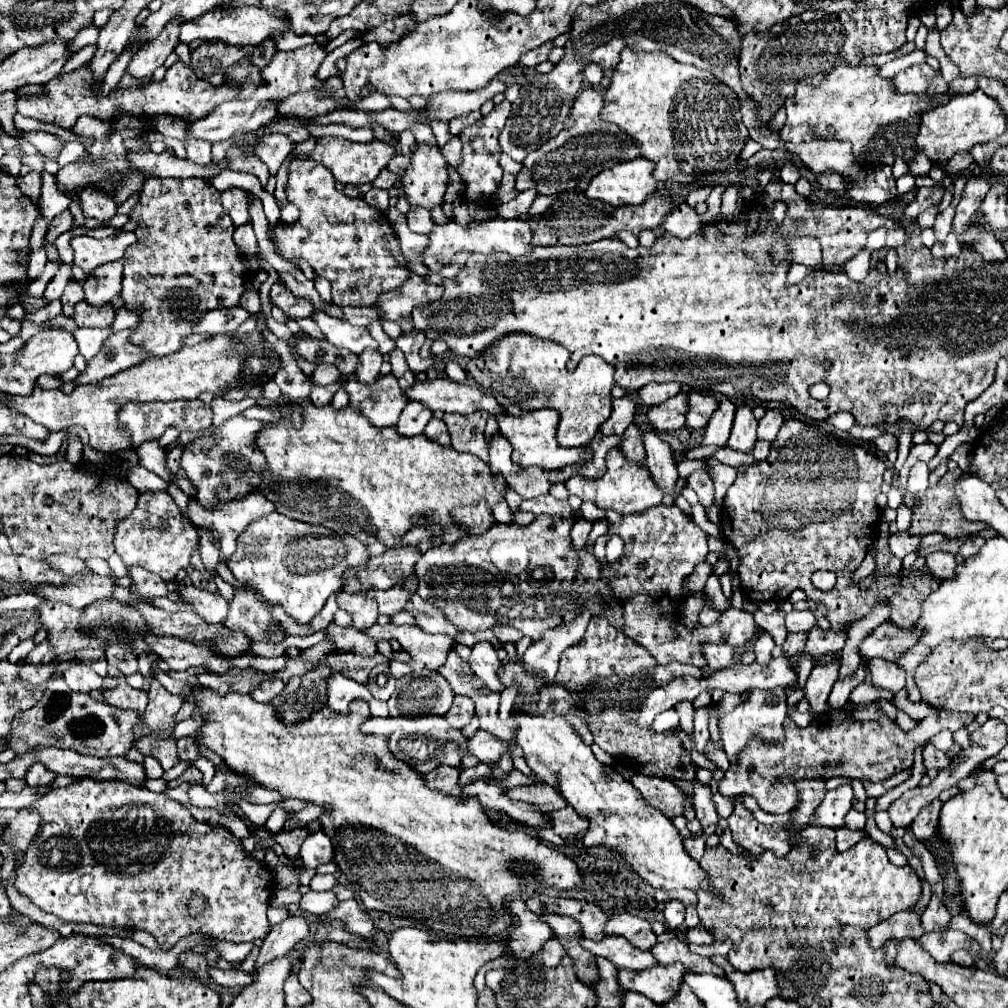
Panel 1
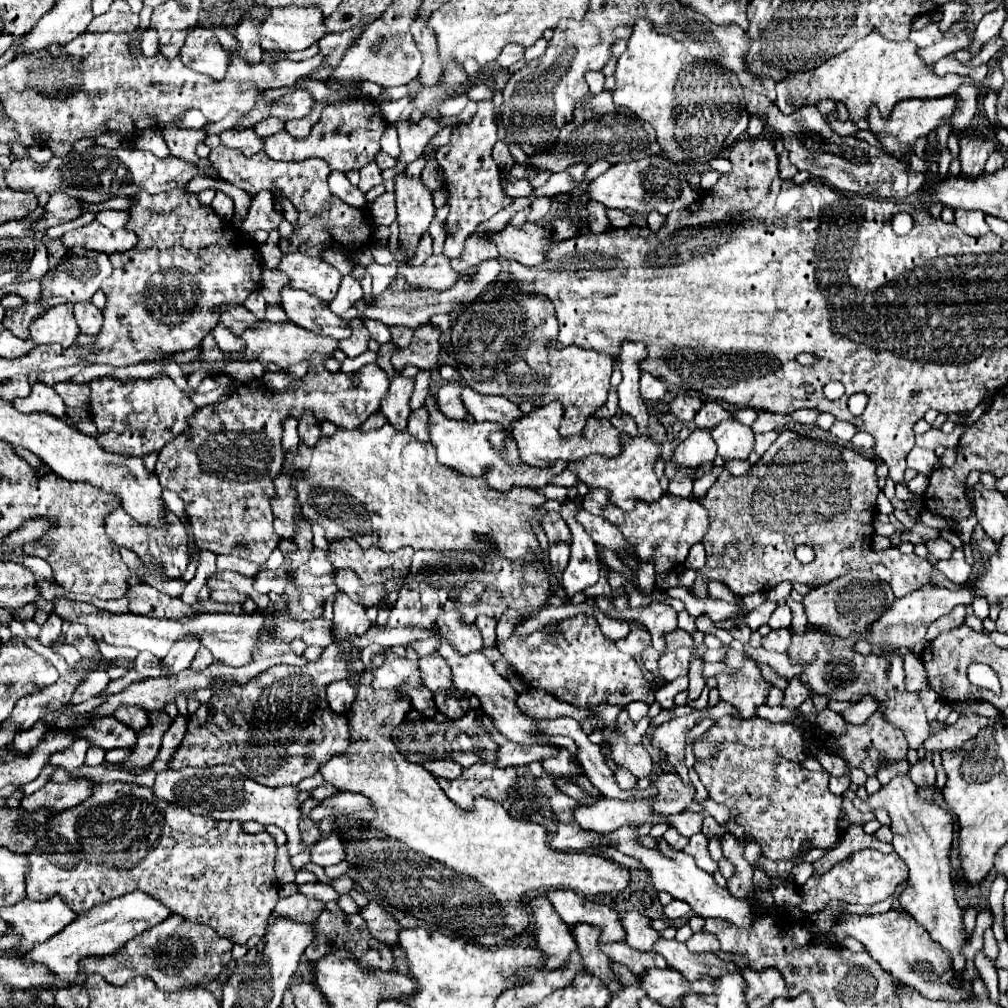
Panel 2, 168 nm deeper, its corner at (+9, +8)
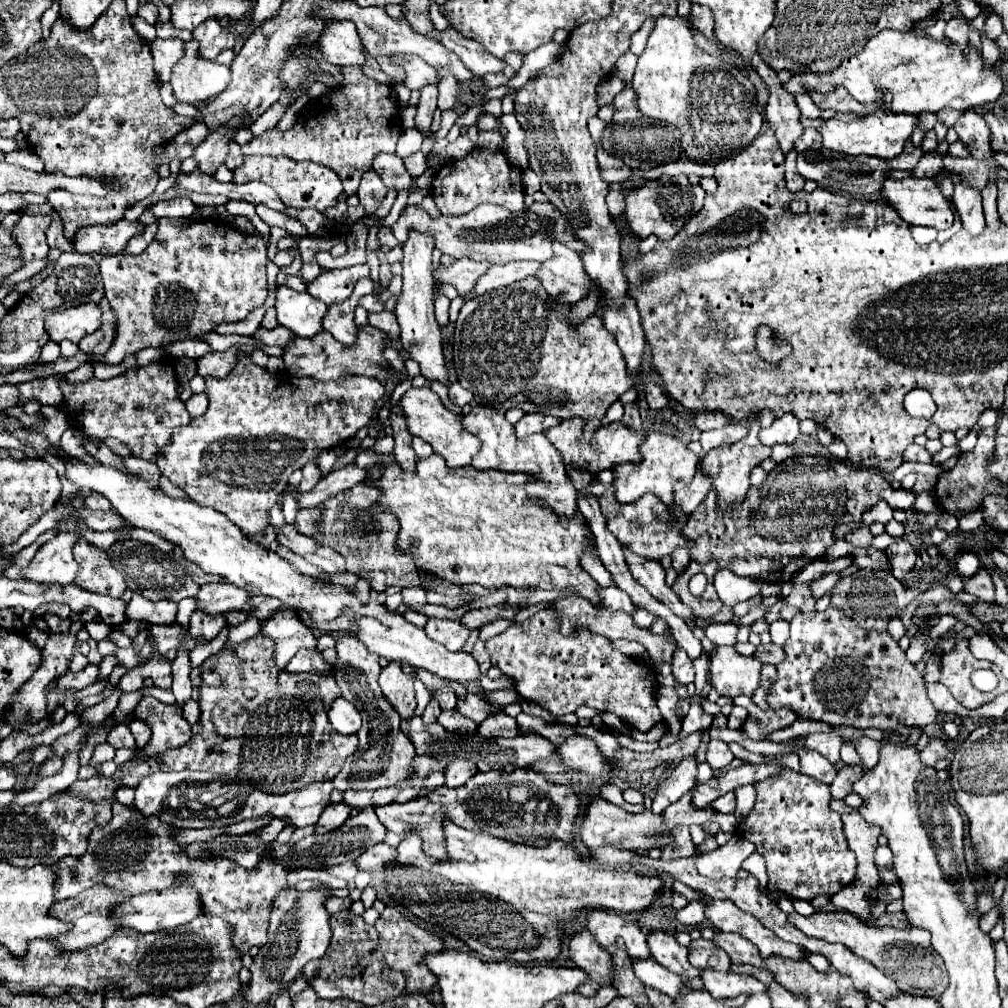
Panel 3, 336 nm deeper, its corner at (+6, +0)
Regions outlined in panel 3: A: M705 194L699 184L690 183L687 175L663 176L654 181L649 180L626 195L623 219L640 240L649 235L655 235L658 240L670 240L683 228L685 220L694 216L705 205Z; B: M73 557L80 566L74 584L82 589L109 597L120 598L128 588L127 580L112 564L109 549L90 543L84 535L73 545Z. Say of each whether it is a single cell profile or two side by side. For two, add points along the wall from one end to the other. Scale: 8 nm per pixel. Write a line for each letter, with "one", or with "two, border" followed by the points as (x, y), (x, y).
A: one
B: one

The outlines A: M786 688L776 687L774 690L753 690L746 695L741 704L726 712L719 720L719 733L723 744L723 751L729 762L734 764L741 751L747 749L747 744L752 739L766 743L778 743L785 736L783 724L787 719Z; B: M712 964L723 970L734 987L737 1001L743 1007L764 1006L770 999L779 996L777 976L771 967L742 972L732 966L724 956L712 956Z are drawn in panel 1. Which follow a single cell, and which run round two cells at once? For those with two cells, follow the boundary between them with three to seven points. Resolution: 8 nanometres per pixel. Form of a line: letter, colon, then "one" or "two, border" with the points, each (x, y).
A: one
B: one

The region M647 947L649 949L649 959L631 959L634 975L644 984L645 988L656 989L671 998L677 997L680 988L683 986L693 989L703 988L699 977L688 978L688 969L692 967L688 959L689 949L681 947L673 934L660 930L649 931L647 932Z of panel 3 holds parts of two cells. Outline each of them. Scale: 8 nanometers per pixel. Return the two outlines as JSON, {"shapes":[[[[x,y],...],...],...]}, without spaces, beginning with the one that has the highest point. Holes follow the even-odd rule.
{"shapes":[[[[652,930],[647,932],[649,958],[660,966],[682,977],[688,978],[688,969],[692,967],[688,959],[689,949],[681,947],[671,933]]],[[[631,959],[632,969],[636,978],[644,984],[645,988],[652,988],[668,995],[668,997],[677,997],[679,990],[683,986],[693,989],[702,989],[703,984],[699,977],[682,977],[669,971],[659,963],[649,959]]]]}

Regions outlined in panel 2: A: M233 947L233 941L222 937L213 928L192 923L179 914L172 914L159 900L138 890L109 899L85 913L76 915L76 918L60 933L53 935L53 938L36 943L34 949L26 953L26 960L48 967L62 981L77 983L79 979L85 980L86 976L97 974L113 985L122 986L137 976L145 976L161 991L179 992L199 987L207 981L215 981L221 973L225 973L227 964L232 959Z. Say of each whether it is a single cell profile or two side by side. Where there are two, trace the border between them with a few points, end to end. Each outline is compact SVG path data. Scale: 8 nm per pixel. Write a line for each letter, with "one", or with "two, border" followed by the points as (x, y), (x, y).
A: two, border (172, 914), (143, 933), (131, 938), (114, 953), (86, 957), (79, 964), (80, 978)

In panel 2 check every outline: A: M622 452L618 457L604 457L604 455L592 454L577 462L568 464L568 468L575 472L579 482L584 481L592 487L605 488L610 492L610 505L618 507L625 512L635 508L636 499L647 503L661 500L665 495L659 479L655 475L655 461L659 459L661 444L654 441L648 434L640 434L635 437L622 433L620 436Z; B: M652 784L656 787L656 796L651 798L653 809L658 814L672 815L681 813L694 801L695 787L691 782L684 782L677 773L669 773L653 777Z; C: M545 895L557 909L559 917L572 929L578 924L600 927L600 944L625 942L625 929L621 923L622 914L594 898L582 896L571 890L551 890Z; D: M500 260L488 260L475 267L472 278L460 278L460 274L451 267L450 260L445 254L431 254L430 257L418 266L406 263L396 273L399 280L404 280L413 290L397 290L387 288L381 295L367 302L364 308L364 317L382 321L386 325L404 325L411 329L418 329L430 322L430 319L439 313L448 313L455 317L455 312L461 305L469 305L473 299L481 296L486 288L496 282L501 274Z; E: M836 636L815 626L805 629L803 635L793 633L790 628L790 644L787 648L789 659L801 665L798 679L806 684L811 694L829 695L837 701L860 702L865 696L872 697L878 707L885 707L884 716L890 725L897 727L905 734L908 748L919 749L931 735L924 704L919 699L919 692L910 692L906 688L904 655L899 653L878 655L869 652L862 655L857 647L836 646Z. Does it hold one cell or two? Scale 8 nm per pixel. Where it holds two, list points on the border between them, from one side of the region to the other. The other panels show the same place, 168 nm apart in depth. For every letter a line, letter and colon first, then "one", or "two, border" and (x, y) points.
A: one
B: one
C: one
D: two, border (460, 278), (444, 290), (415, 287), (413, 289)
E: one

